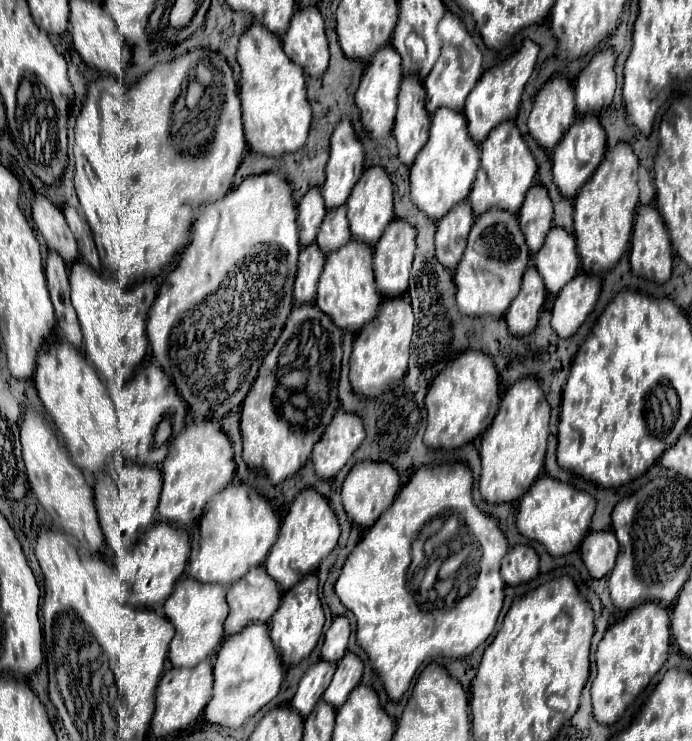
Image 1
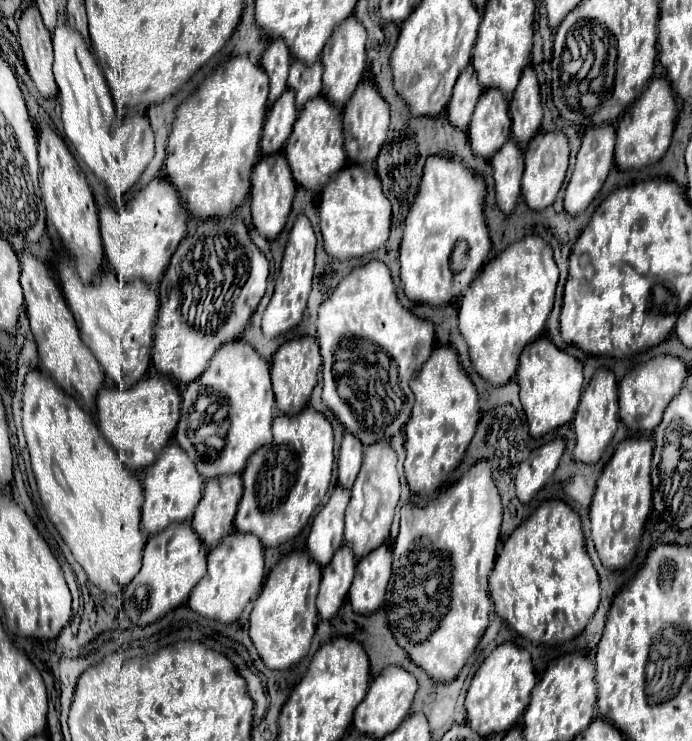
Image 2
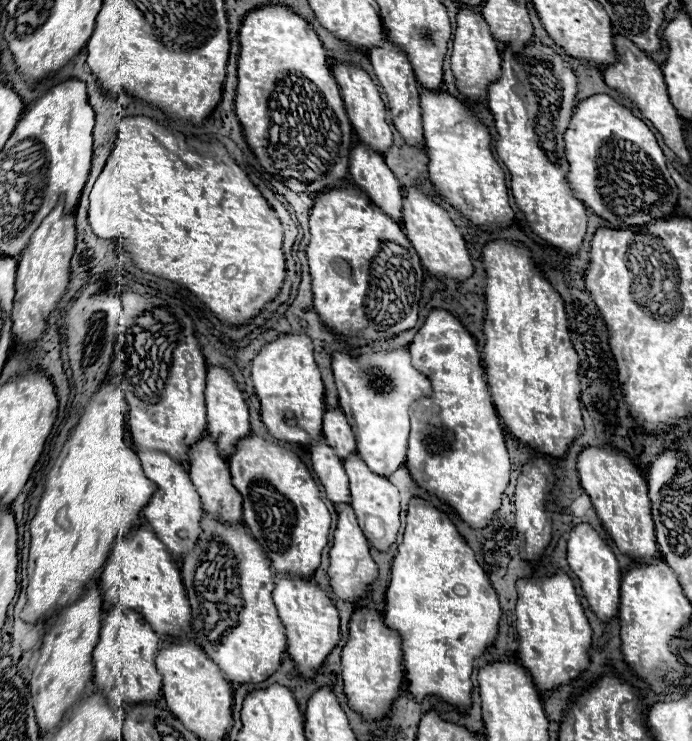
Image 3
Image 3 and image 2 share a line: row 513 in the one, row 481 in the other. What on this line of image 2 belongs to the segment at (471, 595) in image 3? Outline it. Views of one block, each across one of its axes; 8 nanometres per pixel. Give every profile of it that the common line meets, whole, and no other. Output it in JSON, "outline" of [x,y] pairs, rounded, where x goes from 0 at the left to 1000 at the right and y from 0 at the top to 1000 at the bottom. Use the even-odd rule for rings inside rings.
{"outline":[[[630,467],[624,480],[598,502],[592,513],[601,537],[595,561],[587,572],[587,623],[584,637],[595,664],[624,667],[645,650],[650,637],[665,626],[694,567],[691,532],[665,494],[662,478],[650,467]]]}

